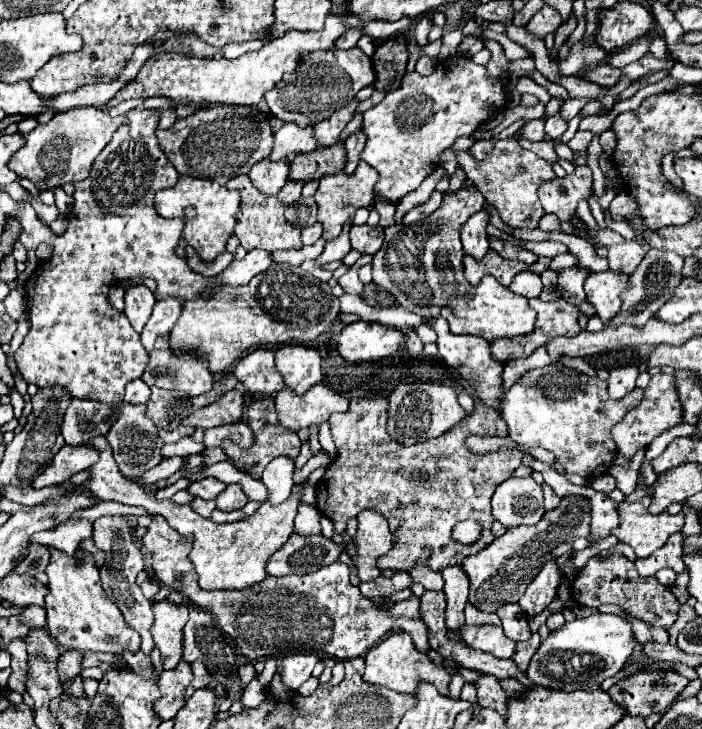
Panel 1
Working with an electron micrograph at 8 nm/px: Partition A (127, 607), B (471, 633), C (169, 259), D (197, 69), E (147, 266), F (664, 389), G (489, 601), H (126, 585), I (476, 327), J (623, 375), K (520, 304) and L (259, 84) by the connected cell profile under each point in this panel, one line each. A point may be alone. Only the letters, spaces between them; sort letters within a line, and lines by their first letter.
A H
B
C E
D L
F
G
I K
J

